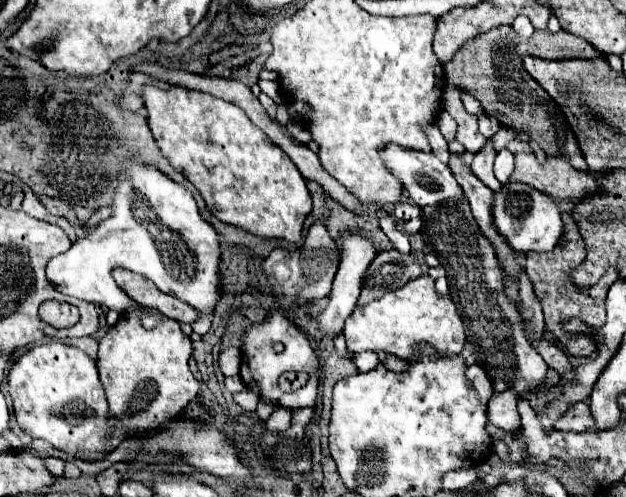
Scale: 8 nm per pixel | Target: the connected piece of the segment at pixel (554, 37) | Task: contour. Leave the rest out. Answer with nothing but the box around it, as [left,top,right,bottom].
[444,25,602,171]

